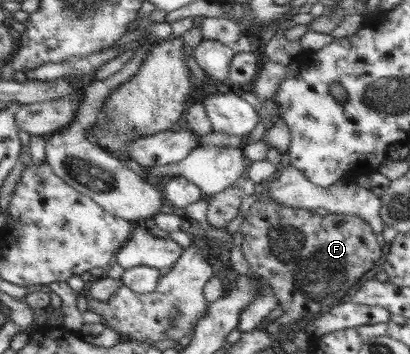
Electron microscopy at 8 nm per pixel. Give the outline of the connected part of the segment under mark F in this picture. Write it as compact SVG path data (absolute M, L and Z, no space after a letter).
M259 199L249 208L240 226L243 234L241 253L249 263L249 270L259 274L273 290L285 313L277 321L293 328L293 332L300 326L293 324L309 314L323 314L333 306L341 303L341 299L348 295L353 285L357 286L363 274L370 271L382 257L375 232L367 225L363 218L355 214L328 213L325 216L312 214L311 210L293 208L281 205L269 199Z

